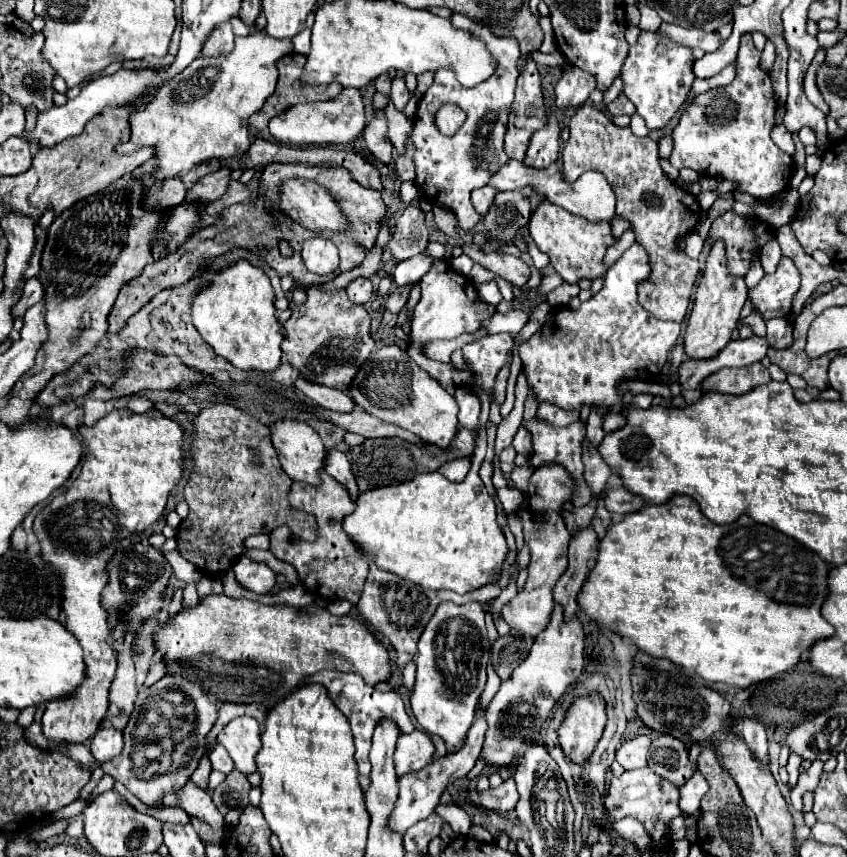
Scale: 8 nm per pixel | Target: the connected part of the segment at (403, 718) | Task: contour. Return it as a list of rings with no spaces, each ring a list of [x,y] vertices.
[[[319,671],[311,677],[305,679],[305,683],[321,683],[327,687],[329,691],[329,697],[335,701],[337,709],[341,709],[341,713],[345,715],[345,709],[349,709],[347,713],[347,719],[351,723],[351,729],[353,729],[353,739],[355,739],[355,747],[357,747],[357,753],[355,753],[355,761],[359,765],[359,773],[369,777],[371,773],[371,763],[369,763],[369,749],[371,749],[371,735],[373,735],[373,729],[377,725],[377,721],[390,720],[397,723],[397,727],[401,729],[401,733],[409,733],[413,731],[413,723],[411,723],[411,717],[405,707],[405,704],[397,691],[389,691],[389,693],[379,693],[375,691],[373,687],[365,685],[365,681],[355,675],[355,673],[339,673],[339,671]]]

